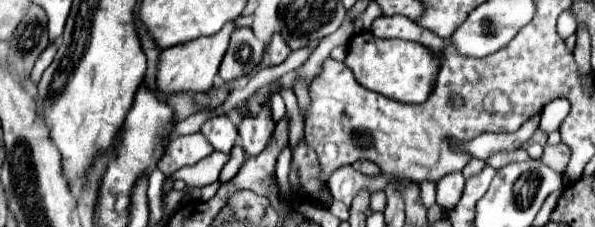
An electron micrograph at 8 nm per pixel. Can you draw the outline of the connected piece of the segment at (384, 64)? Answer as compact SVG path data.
M369 31L365 33L357 33L353 35L353 39L349 41L349 49L347 49L347 57L345 57L345 65L353 71L355 79L369 91L381 93L389 99L397 99L401 103L423 103L435 89L435 79L437 73L441 69L443 63L443 53L441 51L431 51L421 43L415 41L403 41L403 39L377 39L373 37Z

